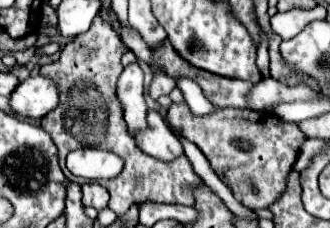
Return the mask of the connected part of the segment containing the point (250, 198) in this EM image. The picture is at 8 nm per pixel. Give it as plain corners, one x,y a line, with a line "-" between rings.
173,103
167,121
179,135
193,141
203,151
219,179
233,191
235,199
253,211
269,207
285,191
287,175
305,141
305,135
295,123
285,123
271,113
251,109
215,109
211,115
195,117
187,105

